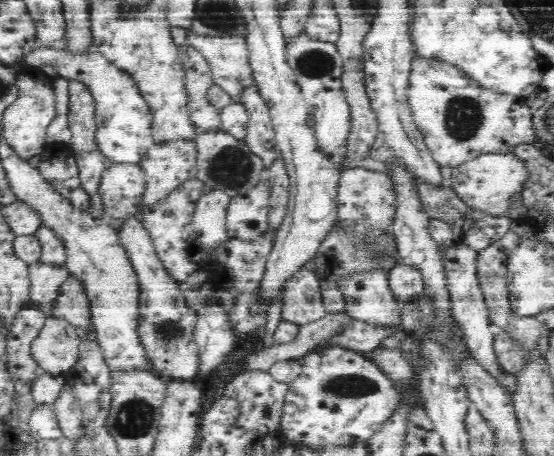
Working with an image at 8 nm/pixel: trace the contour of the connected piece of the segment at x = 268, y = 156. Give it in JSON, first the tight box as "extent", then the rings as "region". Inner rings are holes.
{"extent":[238,86,281,168],"region":[[[256,86],[245,88],[238,95],[238,98],[238,102],[249,113],[247,134],[244,141],[251,149],[251,152],[261,157],[265,168],[267,168],[270,164],[273,164],[273,160],[281,157],[279,150],[275,148],[276,131],[272,125],[268,104],[265,103],[263,95]]]}

